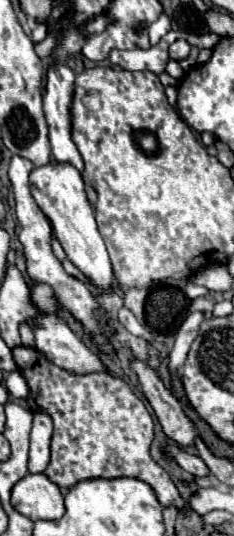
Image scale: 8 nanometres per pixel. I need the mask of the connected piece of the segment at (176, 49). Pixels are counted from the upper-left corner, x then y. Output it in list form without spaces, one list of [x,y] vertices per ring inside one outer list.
[[[176,40],[172,46],[170,46],[170,58],[172,60],[180,60],[180,58],[186,58],[190,54],[190,44],[186,40]]]

